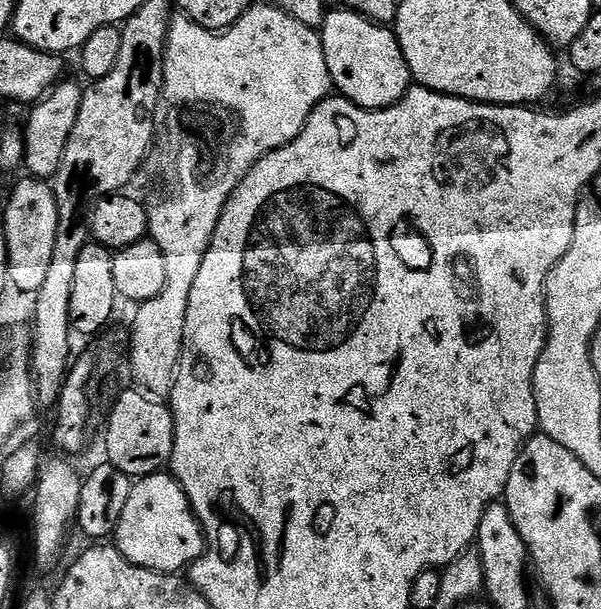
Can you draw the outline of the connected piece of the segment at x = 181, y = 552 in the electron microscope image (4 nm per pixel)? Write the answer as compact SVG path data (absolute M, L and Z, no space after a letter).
M165 471L133 481L131 496L123 506L123 515L119 515L115 544L117 550L137 568L170 575L188 570L207 548L205 533L193 514L183 487Z

